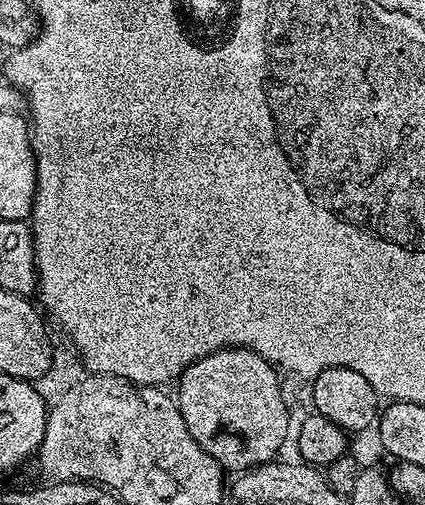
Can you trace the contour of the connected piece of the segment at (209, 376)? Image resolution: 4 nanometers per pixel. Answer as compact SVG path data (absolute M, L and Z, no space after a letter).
M235 348L220 349L191 363L177 378L175 400L187 430L223 470L244 471L278 456L285 436L291 433L280 379L278 370L258 353Z

